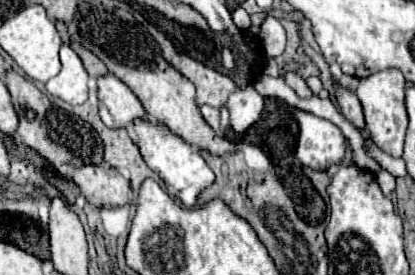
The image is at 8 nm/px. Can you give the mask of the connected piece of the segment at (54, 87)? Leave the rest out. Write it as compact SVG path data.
M62 45L60 61L62 61L60 73L46 83L48 93L60 97L70 105L84 103L88 99L88 73L80 57L70 49L70 45Z

